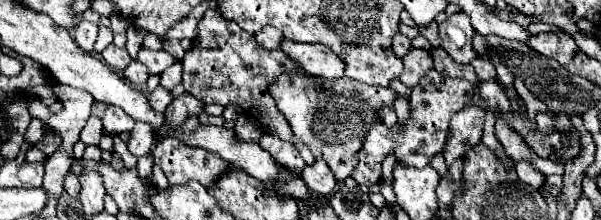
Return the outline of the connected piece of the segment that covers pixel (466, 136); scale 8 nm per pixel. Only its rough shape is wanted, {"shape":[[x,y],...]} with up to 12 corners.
{"shape":[[469,105],[449,123],[443,149],[447,165],[481,141],[485,111]]}

